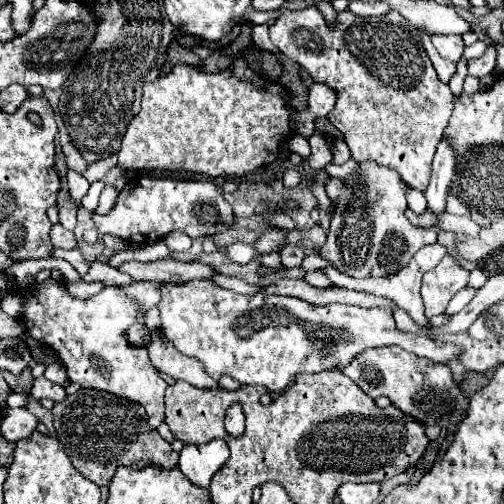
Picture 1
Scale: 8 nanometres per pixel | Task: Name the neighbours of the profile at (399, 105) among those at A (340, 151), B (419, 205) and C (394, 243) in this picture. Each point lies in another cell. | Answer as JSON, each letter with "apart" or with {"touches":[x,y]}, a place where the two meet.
{"A":{"touches":[348,147]},"B":{"touches":[415,188]},"C":{"touches":[389,168]}}

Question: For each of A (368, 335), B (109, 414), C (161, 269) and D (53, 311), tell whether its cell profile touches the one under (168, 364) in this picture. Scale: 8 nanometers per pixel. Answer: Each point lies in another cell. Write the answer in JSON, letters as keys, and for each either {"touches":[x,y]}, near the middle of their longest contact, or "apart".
{"A":{"touches":[187,356]},"B":"apart","C":"apart","D":{"touches":[151,362]}}

